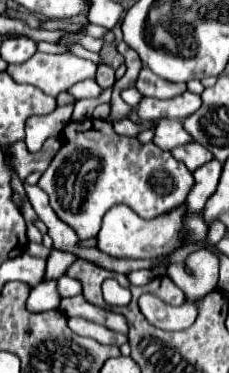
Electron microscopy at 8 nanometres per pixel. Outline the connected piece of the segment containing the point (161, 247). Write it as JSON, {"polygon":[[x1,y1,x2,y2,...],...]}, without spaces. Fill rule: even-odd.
{"polygon":[[115,205,107,211,103,219,103,227,99,231,99,249,119,259,153,259,163,253,169,253,171,249,177,249,185,241,181,235,183,215,185,215,185,205,167,213,165,217,147,221,147,219,141,219,127,205]]}

